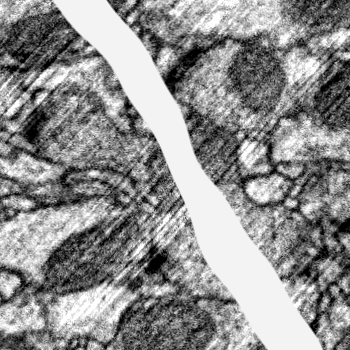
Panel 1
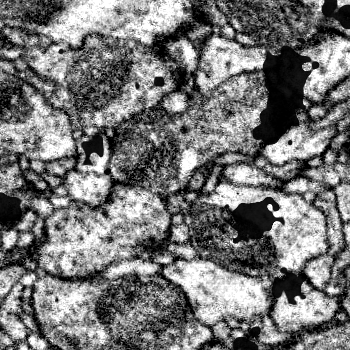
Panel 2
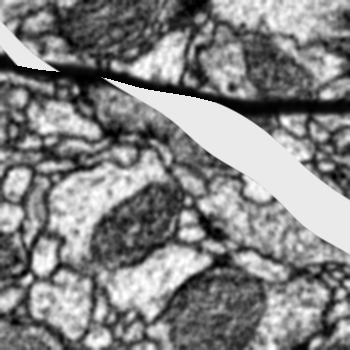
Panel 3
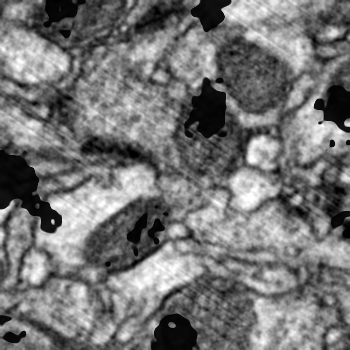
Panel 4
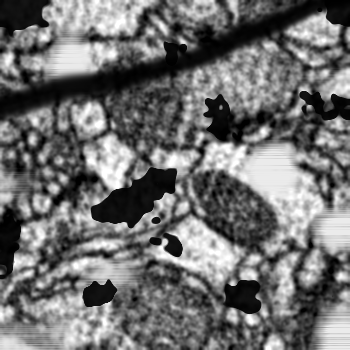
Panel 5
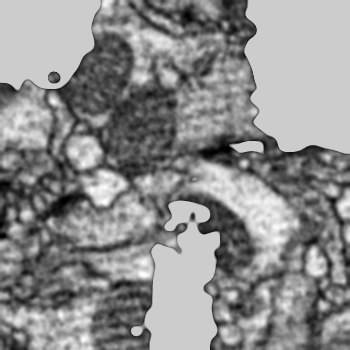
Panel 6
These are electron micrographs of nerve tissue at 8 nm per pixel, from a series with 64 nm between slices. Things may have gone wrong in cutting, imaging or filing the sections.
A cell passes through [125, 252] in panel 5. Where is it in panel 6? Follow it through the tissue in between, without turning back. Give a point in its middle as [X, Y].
[64, 270]

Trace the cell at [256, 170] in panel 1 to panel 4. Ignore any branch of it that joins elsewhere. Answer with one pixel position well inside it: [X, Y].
[261, 150]

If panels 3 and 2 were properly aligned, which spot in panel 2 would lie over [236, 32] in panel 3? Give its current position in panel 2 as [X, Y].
[140, 33]

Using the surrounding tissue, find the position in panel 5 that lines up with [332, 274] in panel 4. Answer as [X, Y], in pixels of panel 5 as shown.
[35, 264]

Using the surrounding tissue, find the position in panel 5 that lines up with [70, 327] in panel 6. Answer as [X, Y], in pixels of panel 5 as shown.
[91, 312]

